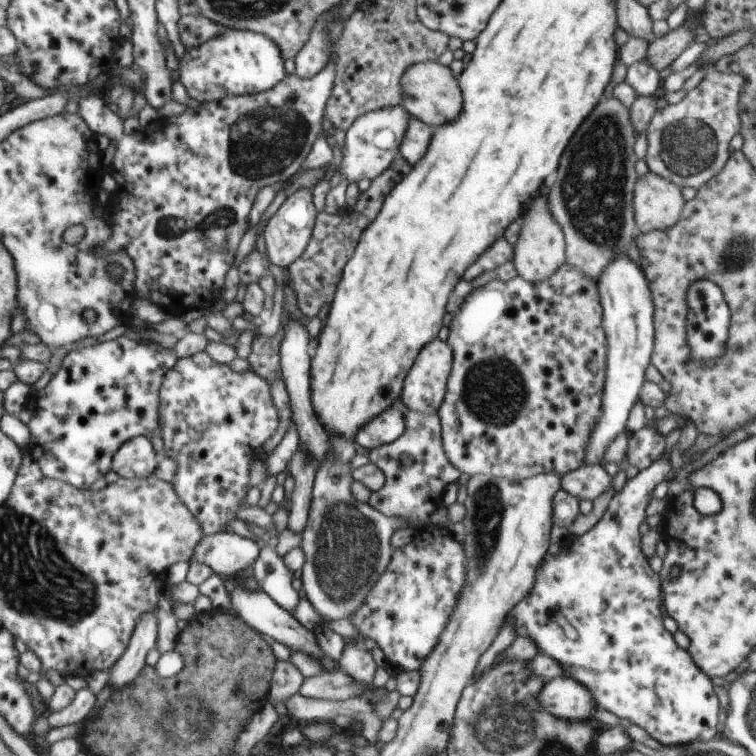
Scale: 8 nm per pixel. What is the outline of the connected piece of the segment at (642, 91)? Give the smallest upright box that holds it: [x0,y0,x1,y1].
[625,57,662,98]

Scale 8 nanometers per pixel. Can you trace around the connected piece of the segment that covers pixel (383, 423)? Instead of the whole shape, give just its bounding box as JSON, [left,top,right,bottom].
[355,409,405,450]

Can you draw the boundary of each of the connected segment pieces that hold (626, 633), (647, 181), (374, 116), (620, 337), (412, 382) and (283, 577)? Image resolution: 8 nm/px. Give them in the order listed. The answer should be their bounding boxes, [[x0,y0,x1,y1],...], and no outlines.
[[506,456,720,746],[635,171,684,234],[338,105,410,183],[588,254,654,464],[401,340,454,414],[253,546,300,613]]

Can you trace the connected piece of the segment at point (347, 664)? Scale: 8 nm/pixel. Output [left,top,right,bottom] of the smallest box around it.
[339,641,378,685]

